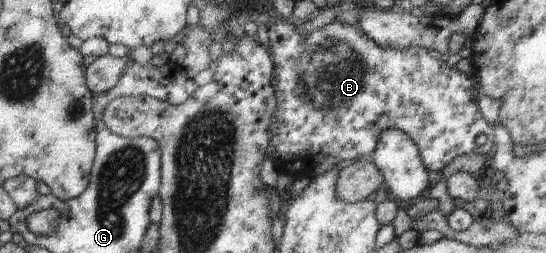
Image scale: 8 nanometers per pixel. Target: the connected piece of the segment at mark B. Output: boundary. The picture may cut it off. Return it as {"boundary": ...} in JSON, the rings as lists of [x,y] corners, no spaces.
{"boundary":[[[337,17],[304,37],[299,34],[299,23],[294,18],[282,18],[267,27],[278,99],[278,109],[270,124],[270,157],[285,163],[284,173],[292,178],[310,177],[326,157],[338,158],[339,162],[372,159],[387,129],[401,129],[407,133],[430,171],[442,171],[449,161],[465,153],[490,156],[493,152],[494,128],[479,115],[475,105],[477,99],[473,99],[473,79],[459,73],[455,66],[449,67],[433,59],[423,47],[383,49],[362,29],[355,29]]]}

